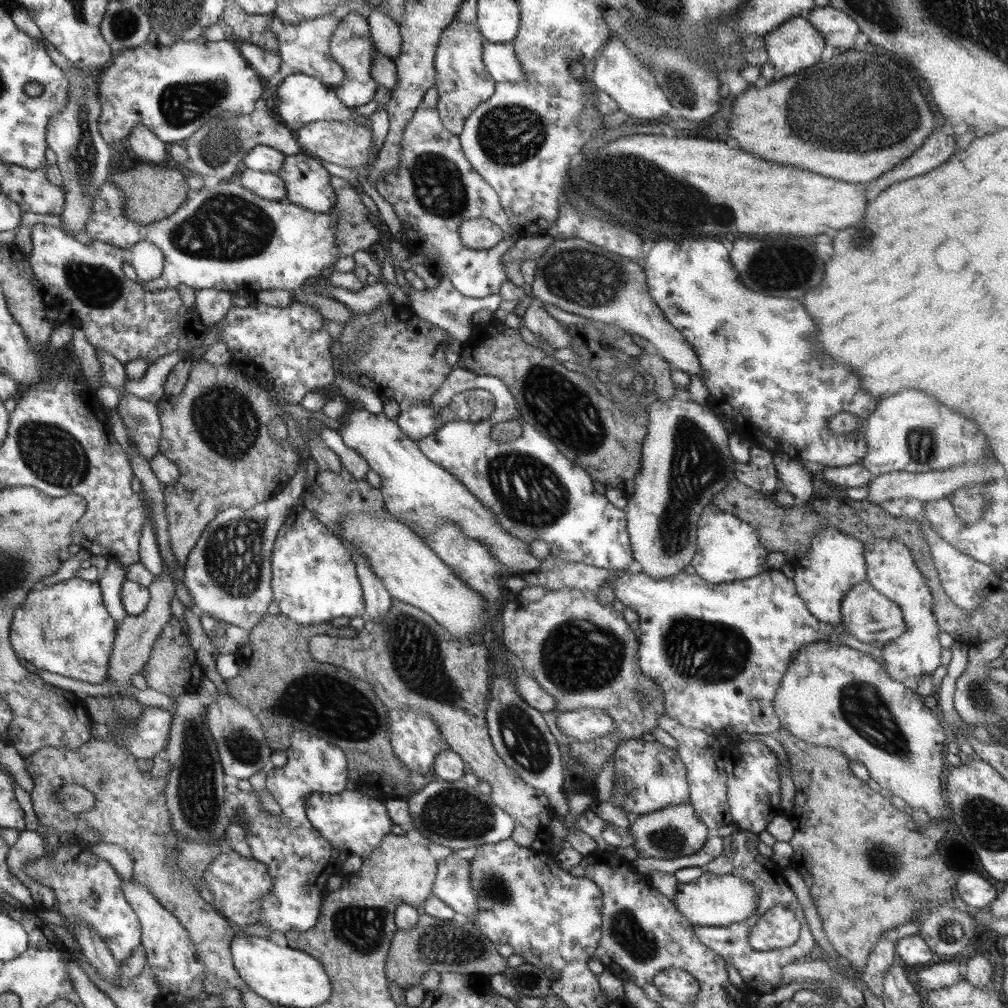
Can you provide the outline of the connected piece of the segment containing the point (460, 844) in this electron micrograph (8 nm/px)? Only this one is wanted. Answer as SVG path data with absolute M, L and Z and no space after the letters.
M430 778L430 782L424 788L408 797L407 803L417 831L429 841L453 848L453 852L464 848L502 842L511 838L515 829L514 819L508 811L499 807L490 795L481 793L476 786L470 786L464 779L448 782L438 778Z

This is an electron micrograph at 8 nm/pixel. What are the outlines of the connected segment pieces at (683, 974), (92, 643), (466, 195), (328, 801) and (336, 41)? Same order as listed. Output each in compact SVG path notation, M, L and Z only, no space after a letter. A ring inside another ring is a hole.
M683 968L662 970L654 977L653 983L670 998L682 1004L691 1004L699 991L697 979Z
M74 577L51 586L34 587L15 611L11 646L30 668L100 685L107 681L118 624L103 602L97 582Z
M420 105L416 109L402 135L398 167L386 173L377 182L376 190L394 208L406 234L408 248L415 254L423 254L428 258L424 265L436 278L448 277L460 294L472 298L484 298L499 292L501 284L508 276L502 263L503 254L511 248L520 235L511 225L498 194L478 172L474 171L464 156L460 140L443 126L437 107ZM471 218L488 218L494 224L498 224L504 233L502 240L489 249L471 249L465 246L459 235L460 223Z
M345 790L337 795L311 794L306 804L307 817L311 825L347 856L356 854L365 859L380 846L382 839L390 834L393 822L383 801L378 801L357 790Z
M354 11L346 15L336 27L334 36L331 38L331 53L345 72L345 81L335 88L335 92L337 97L348 108L362 106L362 104L368 104L368 102L374 100L376 89L379 86L371 77L371 66L375 50L368 21L358 13L354 13Z

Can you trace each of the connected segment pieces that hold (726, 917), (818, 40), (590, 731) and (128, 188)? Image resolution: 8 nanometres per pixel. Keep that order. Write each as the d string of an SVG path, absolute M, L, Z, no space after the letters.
M711 872L704 874L692 883L679 883L676 886L675 907L693 925L701 927L730 926L748 920L756 912L756 888L750 882L732 873L717 875Z
M797 16L786 21L782 26L764 36L768 60L777 71L791 75L804 68L808 68L822 60L825 50L824 37L808 22L805 16Z
M580 707L578 710L561 712L557 716L556 722L561 728L561 731L566 736L569 736L570 739L586 744L594 741L597 736L606 733L610 729L611 724L611 721L605 718L605 713L602 709L593 709L592 707Z
M136 161L135 167L126 172L112 172L111 182L119 186L127 196L125 212L127 217L136 223L152 224L163 218L175 214L190 196L190 188L186 177L180 170L173 169L170 165L151 165Z

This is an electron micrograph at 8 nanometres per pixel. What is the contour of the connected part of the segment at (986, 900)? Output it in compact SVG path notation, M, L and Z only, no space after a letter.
M966 872L960 878L956 876L956 879L960 899L970 907L976 909L988 907L998 897L998 889L980 874Z

